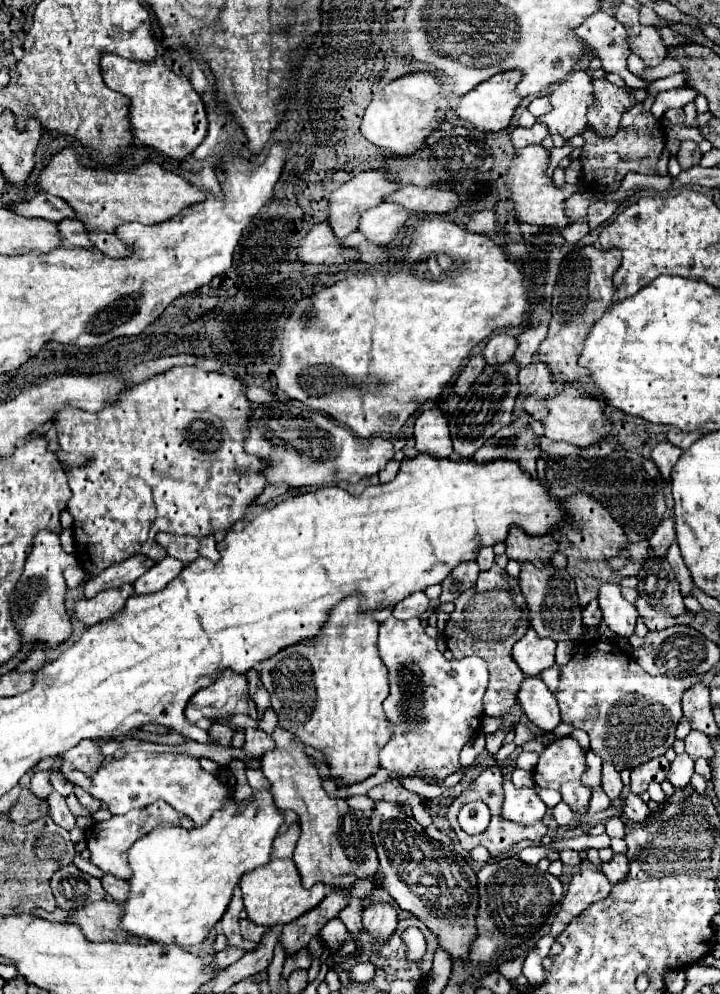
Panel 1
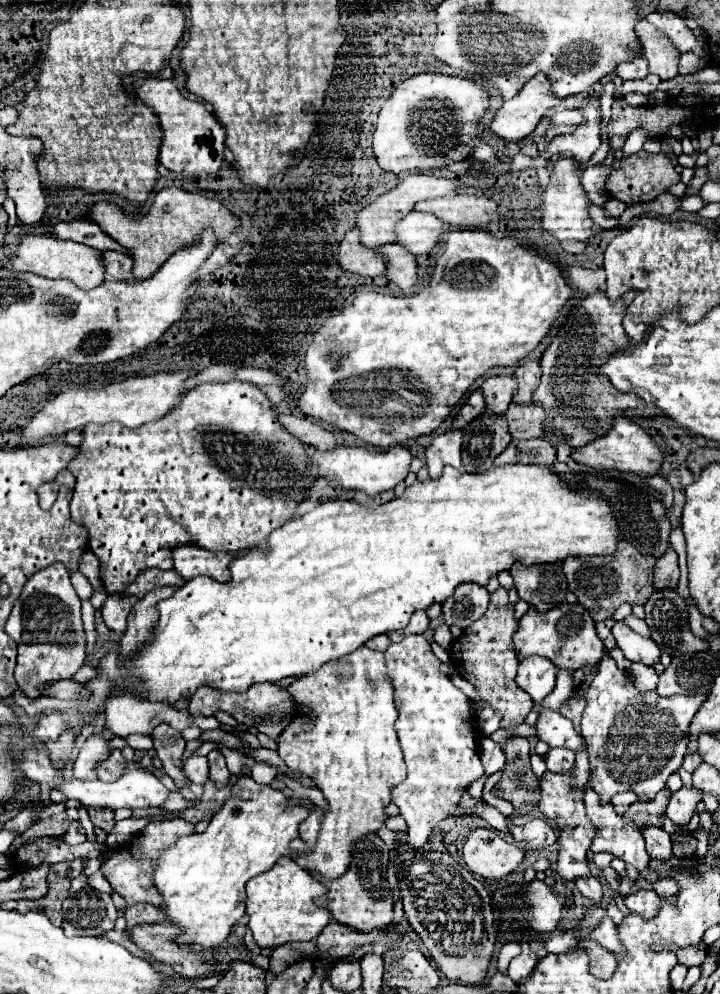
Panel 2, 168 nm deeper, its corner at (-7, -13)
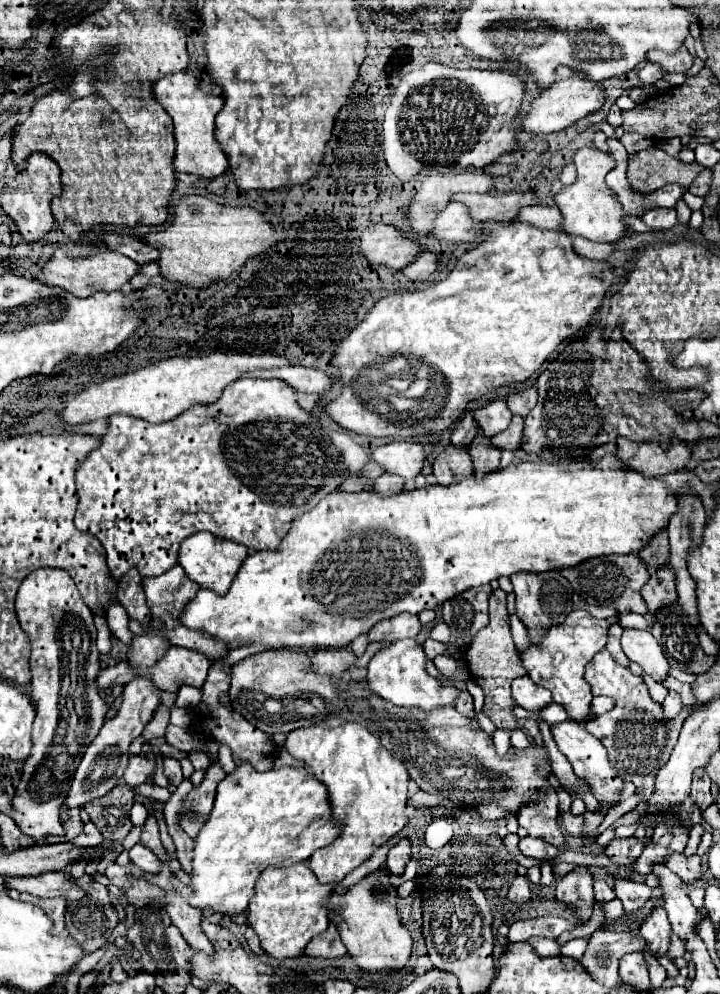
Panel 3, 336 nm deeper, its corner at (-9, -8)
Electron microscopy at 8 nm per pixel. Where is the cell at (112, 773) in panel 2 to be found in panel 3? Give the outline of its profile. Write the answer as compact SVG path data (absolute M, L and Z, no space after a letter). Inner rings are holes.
M130 757L124 781L128 785L142 785L152 773L154 773L154 761L148 761L146 757Z

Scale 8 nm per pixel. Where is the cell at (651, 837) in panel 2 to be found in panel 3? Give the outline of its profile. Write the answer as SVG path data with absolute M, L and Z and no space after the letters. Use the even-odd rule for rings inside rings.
M678 855L678 857L670 857L670 861L666 863L668 869L672 869L686 885L692 885L696 881L702 879L702 865L700 865L700 857L684 857L684 855Z

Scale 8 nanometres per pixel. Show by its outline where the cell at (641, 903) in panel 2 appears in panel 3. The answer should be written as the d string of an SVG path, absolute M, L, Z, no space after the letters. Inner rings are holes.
M662 907L654 909L646 923L640 927L640 935L646 939L648 943L648 951L656 957L662 957L666 955L668 951L668 945L670 945L670 935L672 935L672 929L670 929L670 921L666 917L666 911Z

